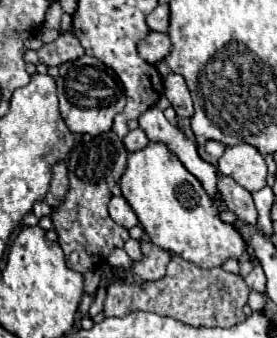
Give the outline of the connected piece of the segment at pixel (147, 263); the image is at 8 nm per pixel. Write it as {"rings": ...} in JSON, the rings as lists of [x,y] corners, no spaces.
{"rings":[[[142,242],[142,262],[134,262],[134,268],[124,272],[124,270],[114,270],[114,276],[122,276],[128,282],[146,282],[146,280],[158,280],[166,272],[166,264],[170,260],[170,252],[150,244]]]}

